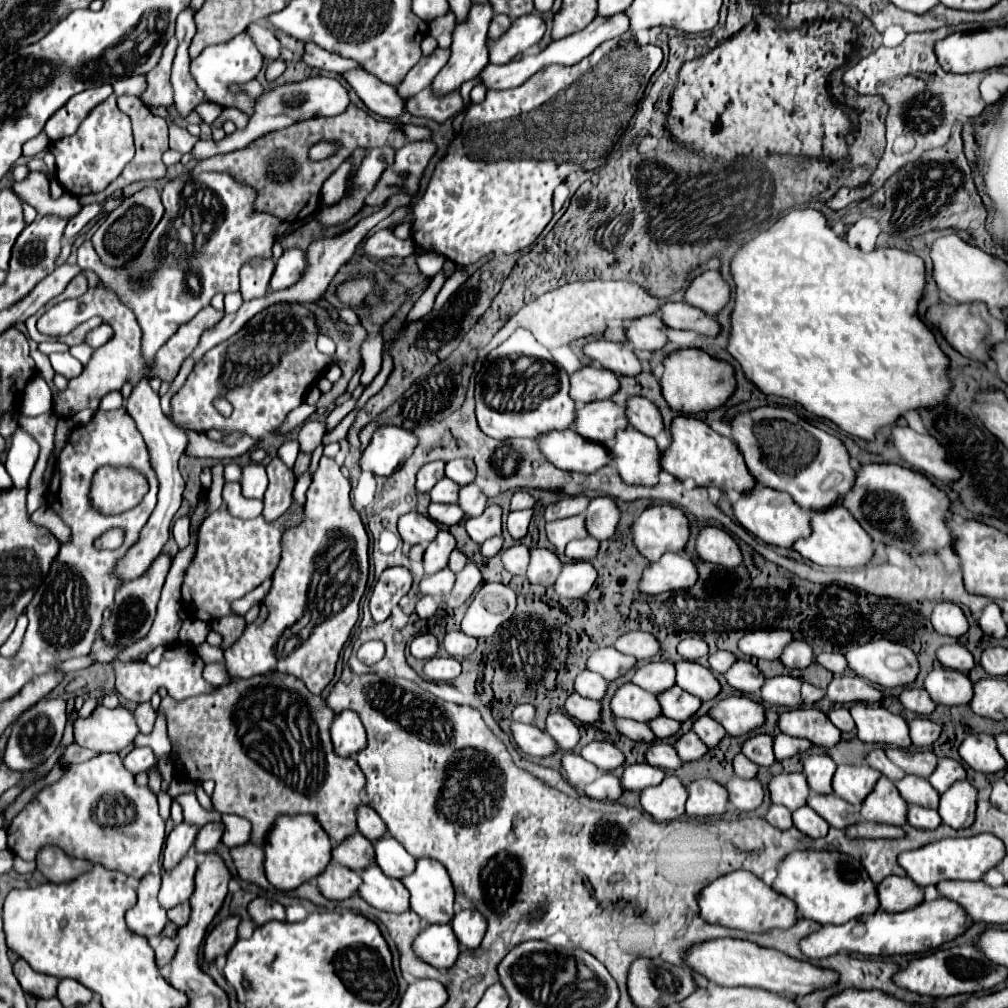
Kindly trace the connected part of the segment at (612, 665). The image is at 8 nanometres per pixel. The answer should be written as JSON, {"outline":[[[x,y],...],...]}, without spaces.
{"outline":[[[600,648],[588,658],[588,670],[602,674],[606,680],[616,680],[636,666],[634,656],[626,656],[616,648]]]}

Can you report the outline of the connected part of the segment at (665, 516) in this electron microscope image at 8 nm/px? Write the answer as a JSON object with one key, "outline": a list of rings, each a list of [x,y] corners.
{"outline":[[[670,504],[652,506],[632,526],[634,544],[642,556],[656,562],[666,552],[682,552],[690,538],[686,514]]]}

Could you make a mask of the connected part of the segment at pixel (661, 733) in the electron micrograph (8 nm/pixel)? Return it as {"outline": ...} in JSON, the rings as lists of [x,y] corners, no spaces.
{"outline":[[[660,716],[660,718],[656,718],[656,720],[648,722],[648,724],[650,724],[650,728],[654,730],[654,734],[656,734],[660,740],[666,740],[666,738],[676,736],[678,730],[680,730],[680,726],[682,726],[680,722],[670,720],[670,718],[666,718],[666,716]]]}

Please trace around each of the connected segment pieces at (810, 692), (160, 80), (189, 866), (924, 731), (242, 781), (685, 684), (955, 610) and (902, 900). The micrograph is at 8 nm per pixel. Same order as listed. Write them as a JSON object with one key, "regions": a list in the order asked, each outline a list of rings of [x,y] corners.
{"regions":[[[[802,684],[802,702],[804,702],[806,706],[816,704],[816,702],[822,700],[824,696],[826,696],[824,690],[820,690],[820,688],[812,686],[812,684]]],[[[170,38],[170,42],[164,48],[160,64],[146,74],[148,88],[142,94],[142,100],[144,100],[146,106],[170,106],[174,102],[172,100],[174,90],[170,86],[170,68],[172,68],[176,48],[178,48],[178,40]]],[[[188,856],[174,870],[162,872],[162,890],[158,902],[164,910],[170,910],[186,900],[190,900],[194,892],[194,872],[196,862]]],[[[916,718],[910,722],[910,738],[914,746],[930,746],[940,736],[940,726],[928,718]]],[[[268,672],[248,680],[234,678],[232,684],[216,688],[210,694],[190,696],[186,700],[174,700],[166,696],[162,698],[158,712],[166,716],[176,770],[180,770],[184,778],[192,782],[212,778],[216,782],[216,790],[212,794],[214,808],[218,812],[236,814],[250,820],[252,844],[266,844],[264,840],[278,816],[296,814],[310,814],[316,822],[322,824],[334,844],[342,842],[342,838],[348,838],[350,834],[356,834],[356,808],[362,806],[360,792],[366,786],[364,772],[354,758],[340,758],[334,754],[330,740],[330,724],[334,720],[334,712],[296,676]]],[[[688,660],[676,662],[676,672],[678,672],[676,674],[676,684],[682,690],[698,696],[702,702],[714,700],[722,690],[720,682],[710,672],[710,668],[700,666],[698,662],[688,662]]],[[[950,602],[936,604],[932,612],[932,626],[938,634],[954,636],[954,638],[960,638],[962,634],[968,632],[968,620],[964,612],[960,610],[960,606],[950,604]]],[[[900,876],[884,878],[882,884],[878,886],[878,896],[880,896],[880,908],[890,912],[910,910],[912,906],[918,906],[918,902],[924,900],[922,888],[910,878]]]]}

